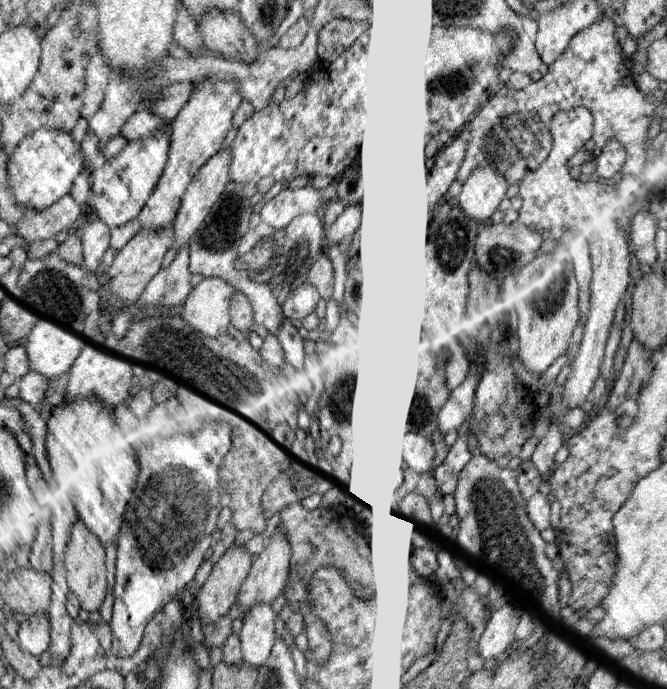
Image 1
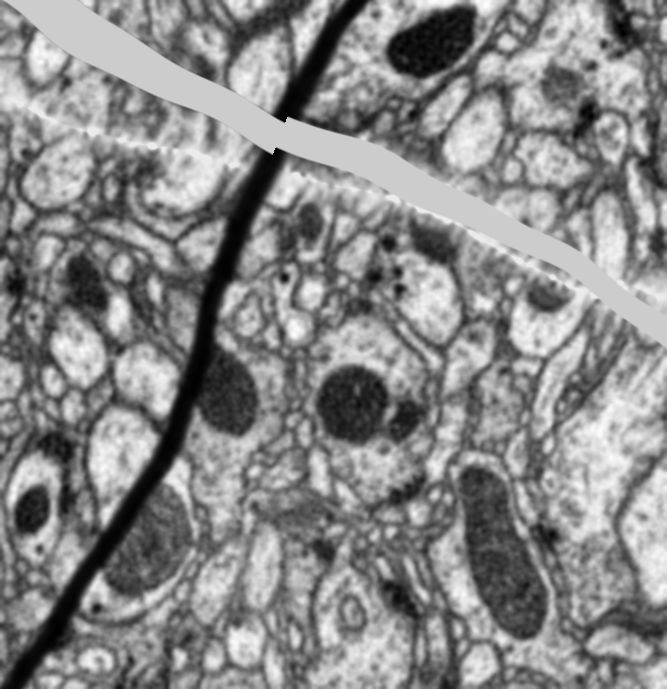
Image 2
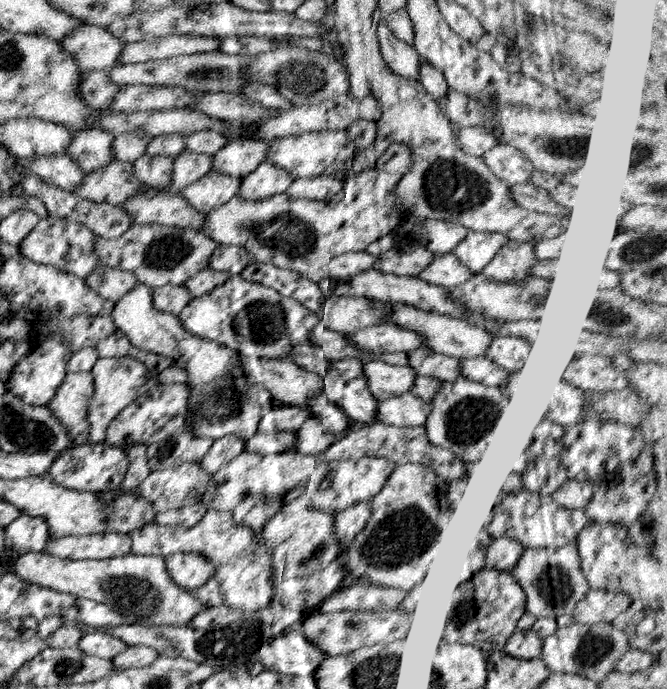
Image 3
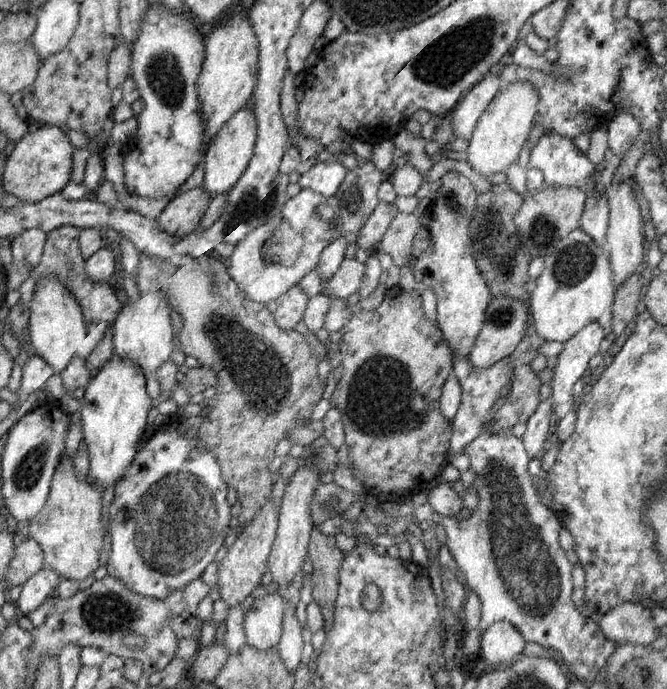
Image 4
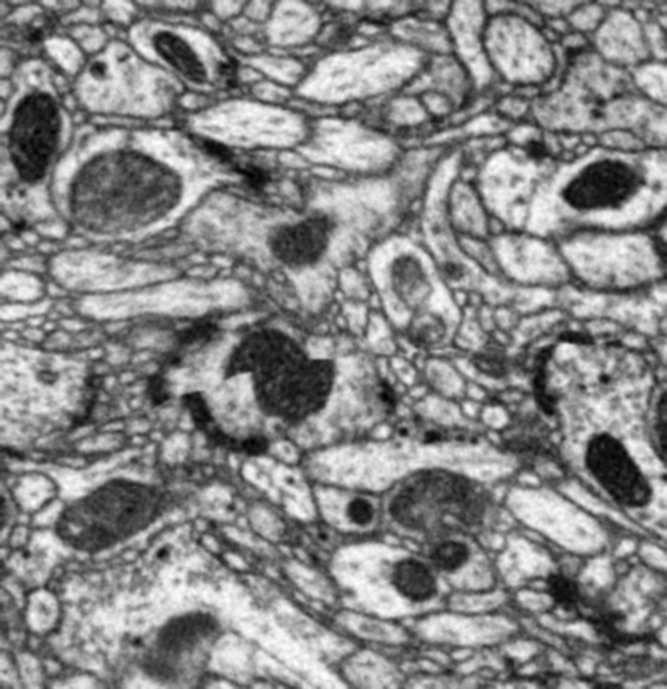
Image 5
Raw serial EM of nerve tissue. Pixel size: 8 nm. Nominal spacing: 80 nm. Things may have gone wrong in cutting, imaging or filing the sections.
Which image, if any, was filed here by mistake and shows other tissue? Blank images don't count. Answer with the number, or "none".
3

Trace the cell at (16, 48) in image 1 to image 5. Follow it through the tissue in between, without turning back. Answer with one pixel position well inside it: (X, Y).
(664, 84)

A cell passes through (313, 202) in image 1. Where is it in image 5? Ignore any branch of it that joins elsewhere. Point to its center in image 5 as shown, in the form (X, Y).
(470, 337)

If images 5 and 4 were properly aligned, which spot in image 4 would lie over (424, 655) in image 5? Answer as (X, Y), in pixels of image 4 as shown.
(650, 249)

